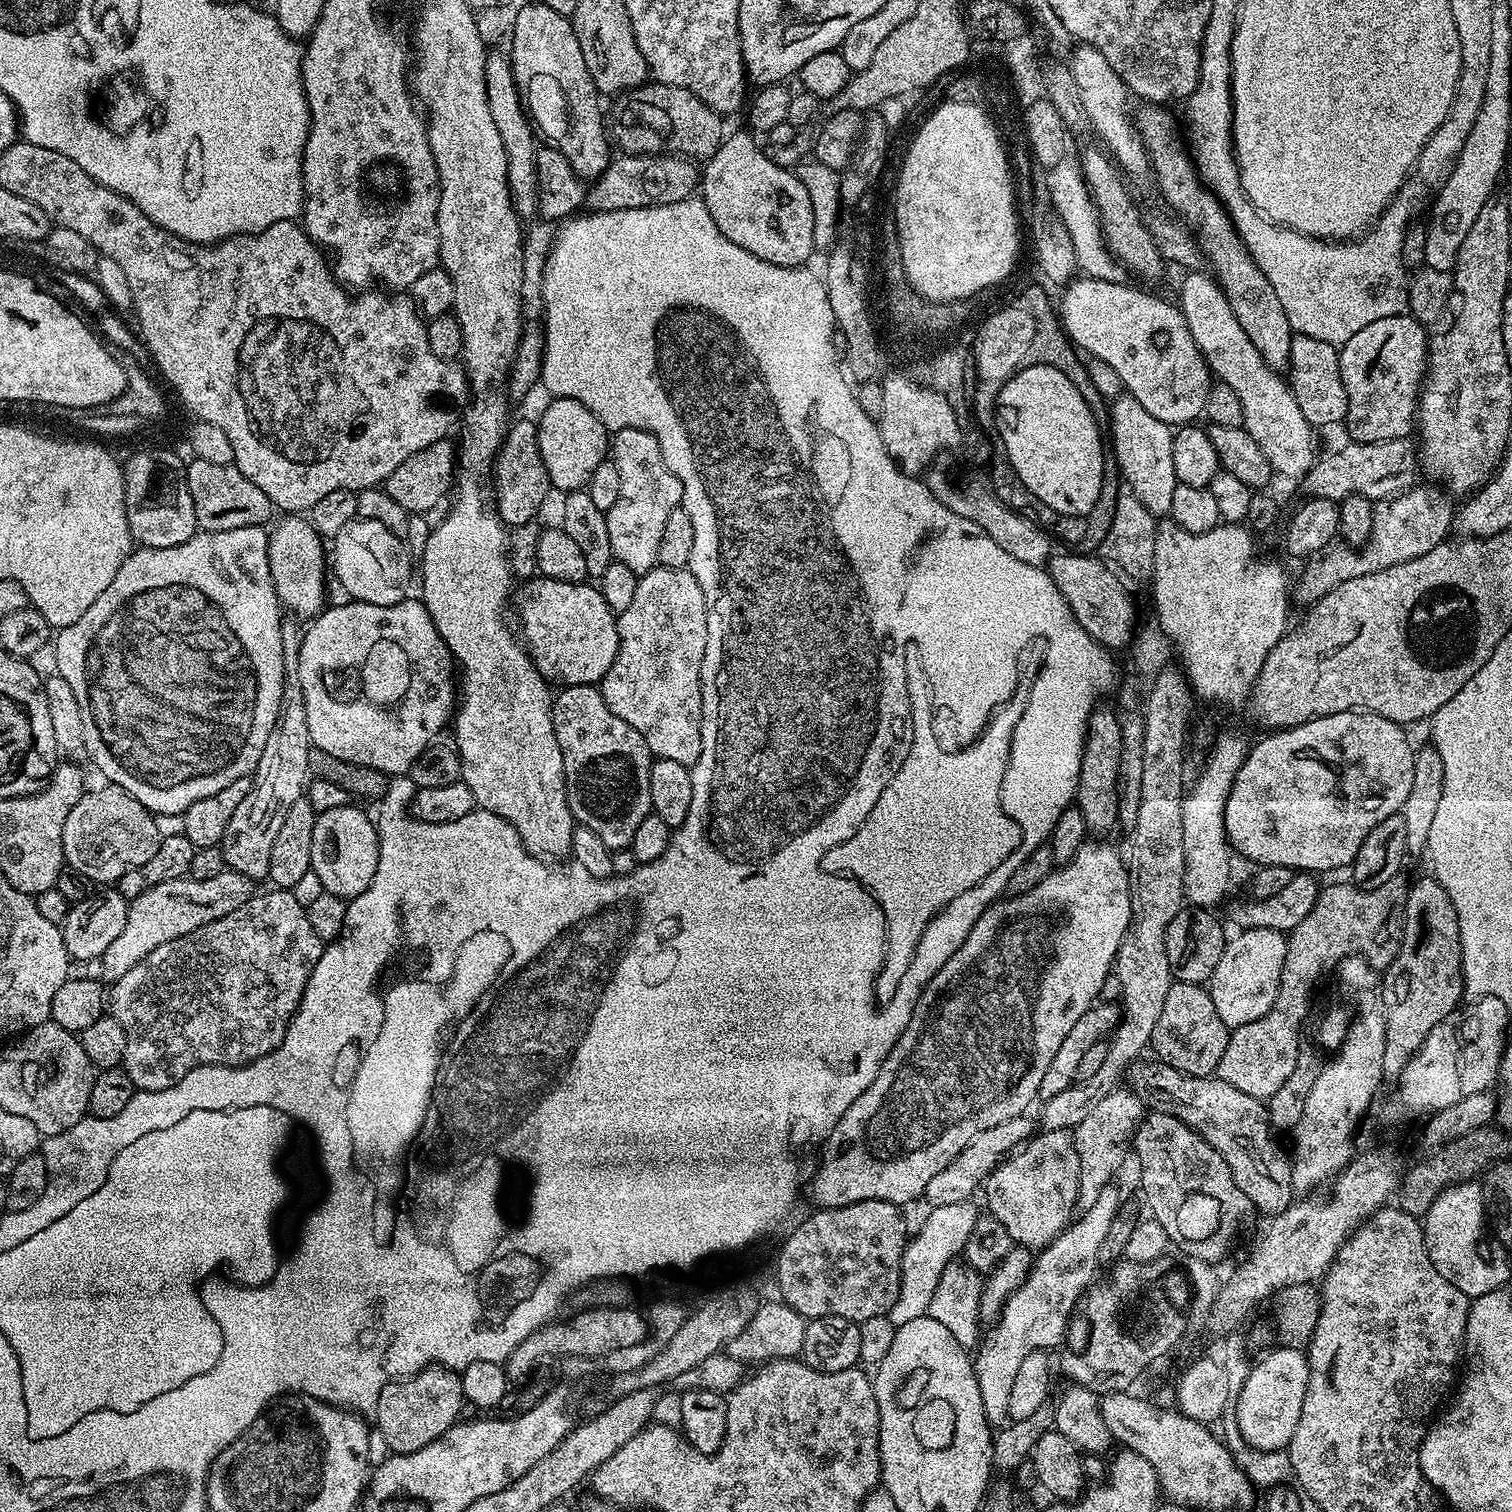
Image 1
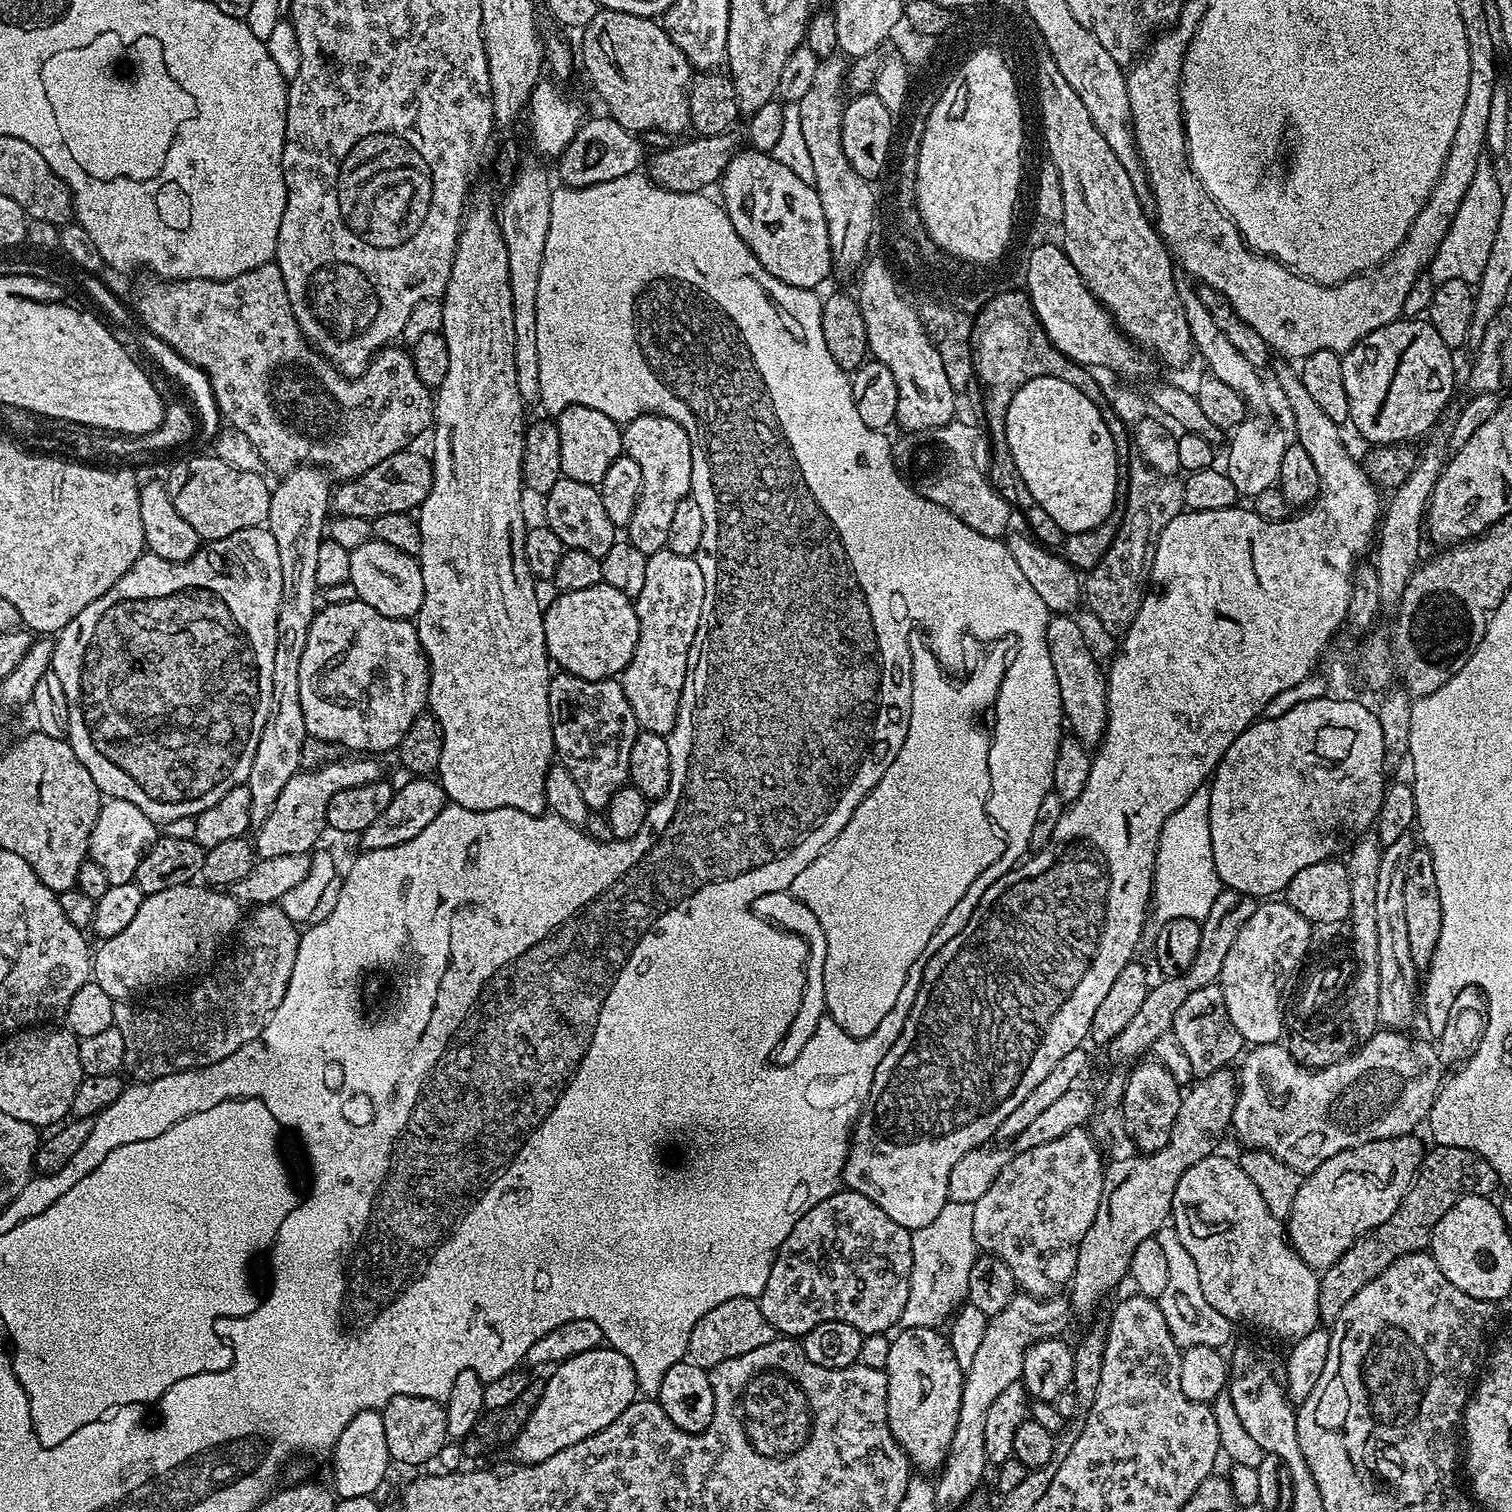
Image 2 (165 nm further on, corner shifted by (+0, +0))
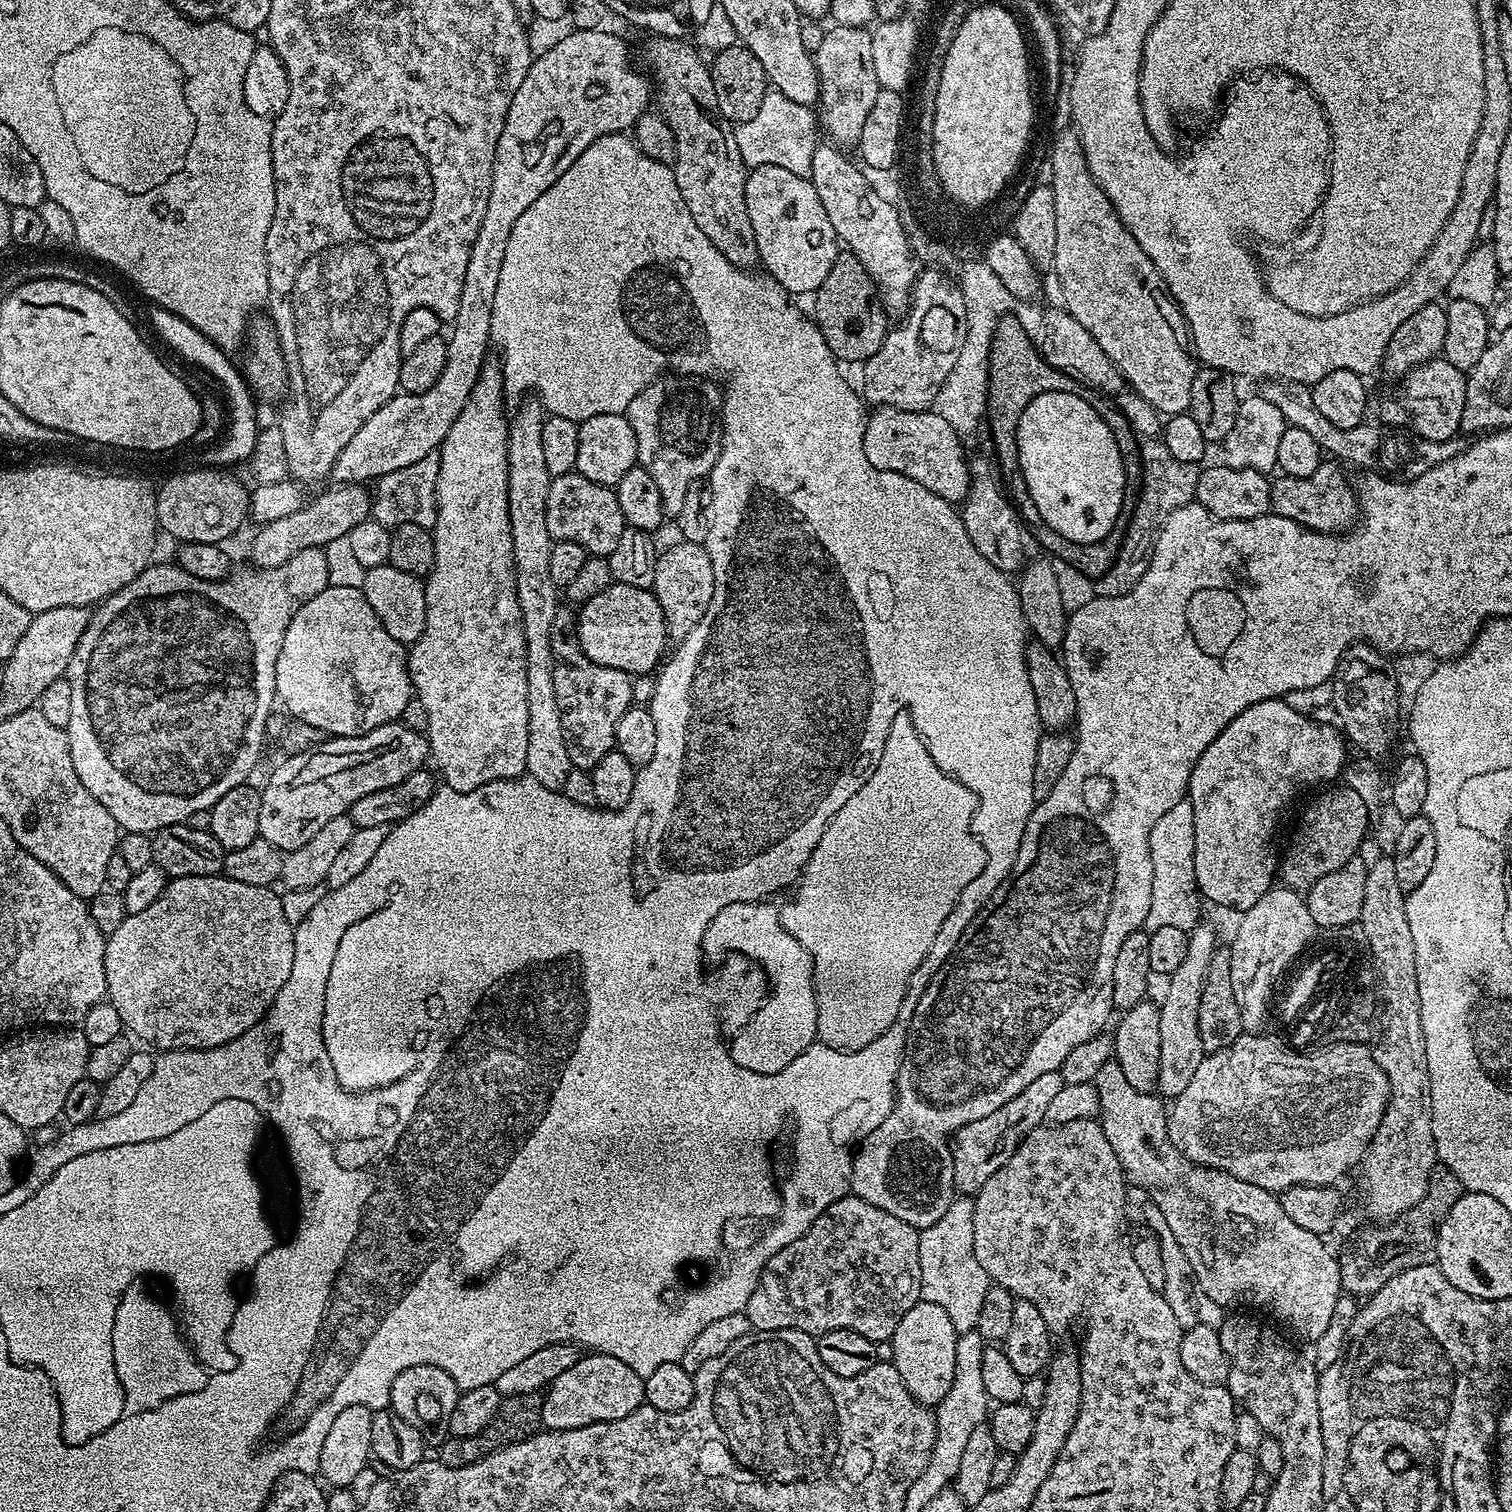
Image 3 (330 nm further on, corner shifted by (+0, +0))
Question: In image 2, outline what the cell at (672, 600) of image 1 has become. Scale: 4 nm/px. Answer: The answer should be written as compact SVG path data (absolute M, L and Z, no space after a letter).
M668 547L649 556L646 562L646 586L642 586L642 594L634 598L640 627L638 646L634 646L634 654L619 677L626 702L630 702L630 710L634 710L636 723L643 731L667 736L676 724L678 706L684 699L684 683L690 667L688 655L696 644L702 618L702 602L705 598L706 578L702 578L702 566L698 566L695 556L674 554Z

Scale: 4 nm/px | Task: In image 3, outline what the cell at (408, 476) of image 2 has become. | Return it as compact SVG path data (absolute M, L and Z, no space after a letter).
M336 484L316 497L309 499L304 507L286 514L286 518L274 518L274 522L261 524L252 540L251 563L257 569L282 566L307 548L324 548L335 540L343 541L358 522L369 519L370 492L363 484Z

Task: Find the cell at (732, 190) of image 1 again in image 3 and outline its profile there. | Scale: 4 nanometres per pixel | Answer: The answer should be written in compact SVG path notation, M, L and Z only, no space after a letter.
M758 166L748 173L744 197L763 271L790 294L815 293L826 282L830 266L834 266L838 237L834 226L830 226L830 218L826 218L826 206L822 206L811 179L790 174L782 166Z

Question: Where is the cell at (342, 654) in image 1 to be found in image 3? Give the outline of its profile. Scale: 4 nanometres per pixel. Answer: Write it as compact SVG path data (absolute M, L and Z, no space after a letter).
M335 584L323 588L290 618L286 638L282 638L282 650L278 650L276 700L284 703L291 719L306 722L329 737L361 736L378 726L397 723L402 710L406 710L406 702L413 700L408 652L405 645L390 638L386 626L374 614L374 606L366 602L363 587Z

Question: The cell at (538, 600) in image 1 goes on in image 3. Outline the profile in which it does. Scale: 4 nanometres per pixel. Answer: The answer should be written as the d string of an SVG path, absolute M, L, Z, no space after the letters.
M615 582L602 594L594 594L594 598L579 605L576 633L586 658L629 674L655 673L665 655L664 647L670 644L656 593Z

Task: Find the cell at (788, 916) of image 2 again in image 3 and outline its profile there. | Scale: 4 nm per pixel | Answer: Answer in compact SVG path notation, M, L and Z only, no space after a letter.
M743 900L728 903L728 908L718 914L706 934L706 948L710 954L718 954L724 948L746 950L754 956L757 967L764 971L768 995L762 1012L734 1046L737 1063L741 1067L752 1068L760 1075L772 1075L778 1068L784 1070L817 1039L815 968L812 967L812 958L801 943L781 926L778 908L772 902Z

